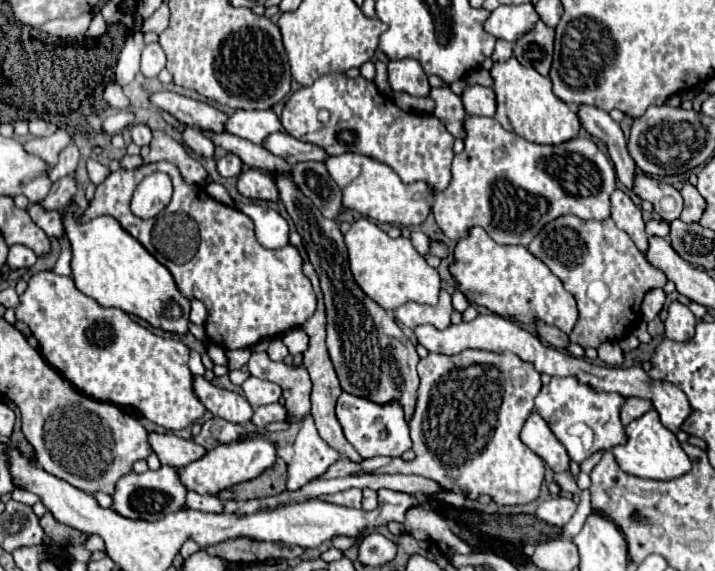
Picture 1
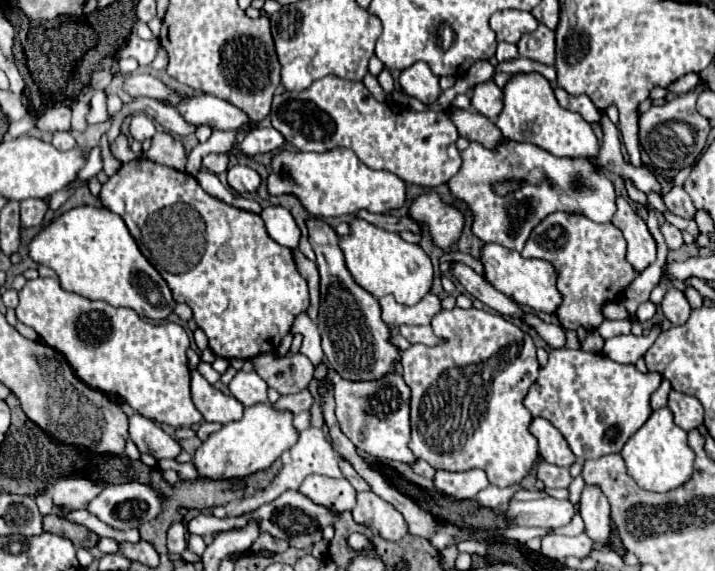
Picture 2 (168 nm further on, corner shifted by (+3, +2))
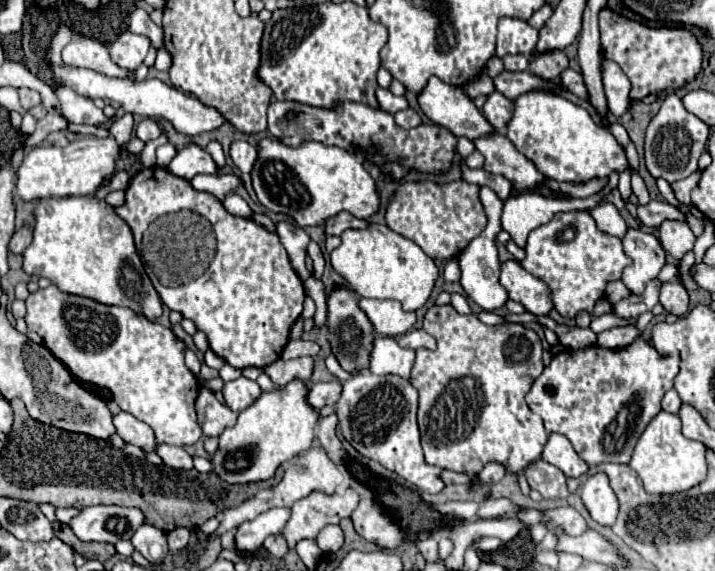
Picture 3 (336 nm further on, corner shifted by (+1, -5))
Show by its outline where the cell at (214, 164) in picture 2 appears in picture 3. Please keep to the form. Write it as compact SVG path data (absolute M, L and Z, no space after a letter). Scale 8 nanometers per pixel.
M189 145L185 149L181 149L175 159L169 163L167 167L173 175L177 177L183 177L187 181L191 181L195 175L215 175L219 169L217 169L217 163L213 161L213 157L197 147L197 145Z

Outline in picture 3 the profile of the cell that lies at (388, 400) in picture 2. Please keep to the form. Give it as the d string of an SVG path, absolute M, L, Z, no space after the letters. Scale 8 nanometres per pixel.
M359 373L341 383L343 393L337 401L339 427L343 437L363 455L369 457L389 471L395 471L405 481L425 489L429 493L439 493L445 485L439 479L441 469L431 467L423 461L423 451L419 443L417 429L417 391L415 387L397 375L373 375Z

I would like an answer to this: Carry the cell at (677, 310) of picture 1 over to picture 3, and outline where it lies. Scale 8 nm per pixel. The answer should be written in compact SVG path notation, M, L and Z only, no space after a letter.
M663 283L661 285L661 305L667 313L677 317L689 311L689 295L681 283Z

